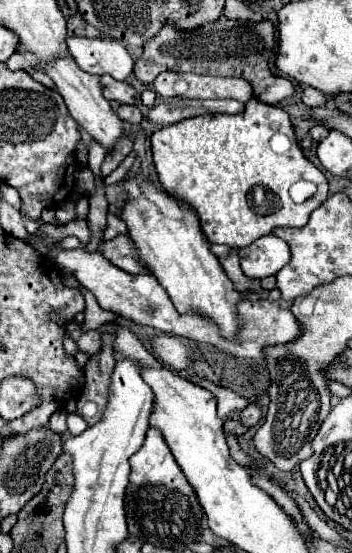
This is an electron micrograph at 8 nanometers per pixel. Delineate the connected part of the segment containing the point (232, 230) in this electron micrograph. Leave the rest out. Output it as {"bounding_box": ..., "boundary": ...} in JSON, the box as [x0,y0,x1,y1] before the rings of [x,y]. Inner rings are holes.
{"bounding_box":[151,99,329,249],"boundary":[[[257,99],[247,101],[241,115],[215,113],[161,127],[151,135],[151,145],[159,181],[169,195],[193,207],[201,221],[203,235],[209,243],[241,249],[251,245],[259,237],[273,233],[273,229],[277,227],[303,227],[311,211],[329,195],[325,175],[303,155],[297,145],[289,113],[281,107],[265,105]]]}

